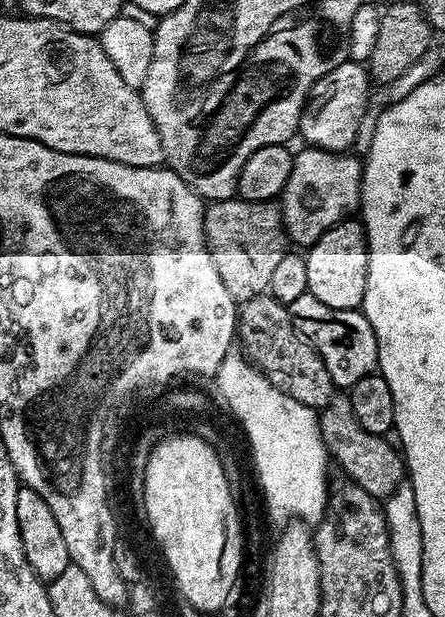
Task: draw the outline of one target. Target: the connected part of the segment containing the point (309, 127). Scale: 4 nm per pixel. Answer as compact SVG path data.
M346 60L321 78L317 91L310 97L301 114L298 133L305 137L315 150L330 150L336 154L352 151L357 142L357 133L365 122L365 108L369 102L371 79L368 69L362 64Z

